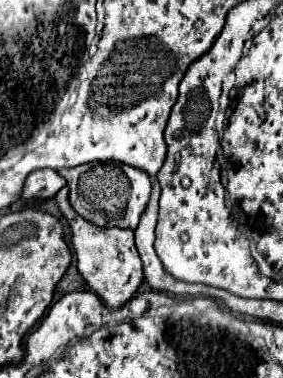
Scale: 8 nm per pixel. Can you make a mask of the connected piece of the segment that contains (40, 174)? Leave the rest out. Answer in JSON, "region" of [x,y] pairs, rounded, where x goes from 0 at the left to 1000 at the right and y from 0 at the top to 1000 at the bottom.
{"region":[[[124,450],[95,466],[81,524],[187,524],[223,497],[223,471],[194,450]]]}

